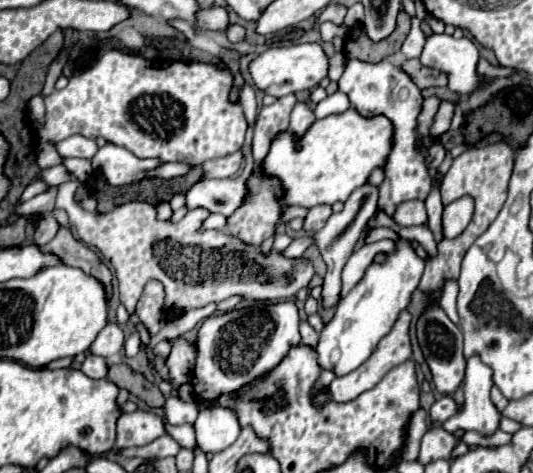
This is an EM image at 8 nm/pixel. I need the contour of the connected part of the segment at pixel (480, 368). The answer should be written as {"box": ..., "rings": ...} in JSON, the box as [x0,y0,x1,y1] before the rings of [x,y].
{"box":[442,356,500,434],"rings":[[[470,356],[464,378],[464,396],[466,396],[464,410],[460,414],[450,416],[442,424],[442,428],[450,434],[456,428],[476,430],[480,434],[492,434],[494,430],[498,430],[500,412],[490,400],[492,386],[494,386],[492,368],[484,364],[478,356]]]}

